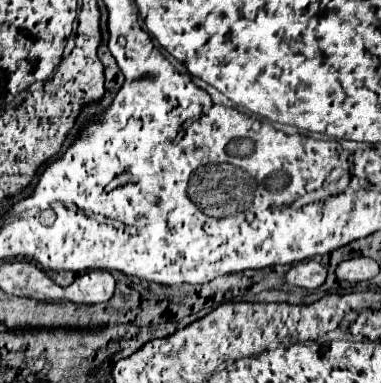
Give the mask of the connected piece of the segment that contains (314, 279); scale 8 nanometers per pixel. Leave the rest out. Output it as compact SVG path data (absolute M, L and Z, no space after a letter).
M299 262L295 264L287 274L283 274L283 282L291 286L301 286L301 288L319 288L325 282L327 270L315 262Z

